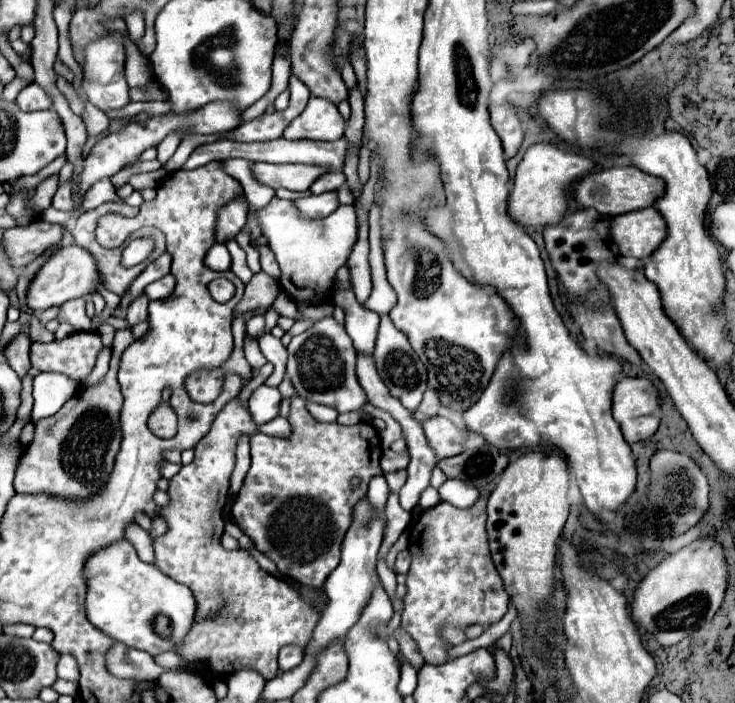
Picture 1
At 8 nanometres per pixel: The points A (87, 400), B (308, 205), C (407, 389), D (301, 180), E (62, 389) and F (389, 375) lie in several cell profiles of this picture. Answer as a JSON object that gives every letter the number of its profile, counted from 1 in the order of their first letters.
{"A":1,"B":2,"C":3,"D":4,"E":5,"F":3}

